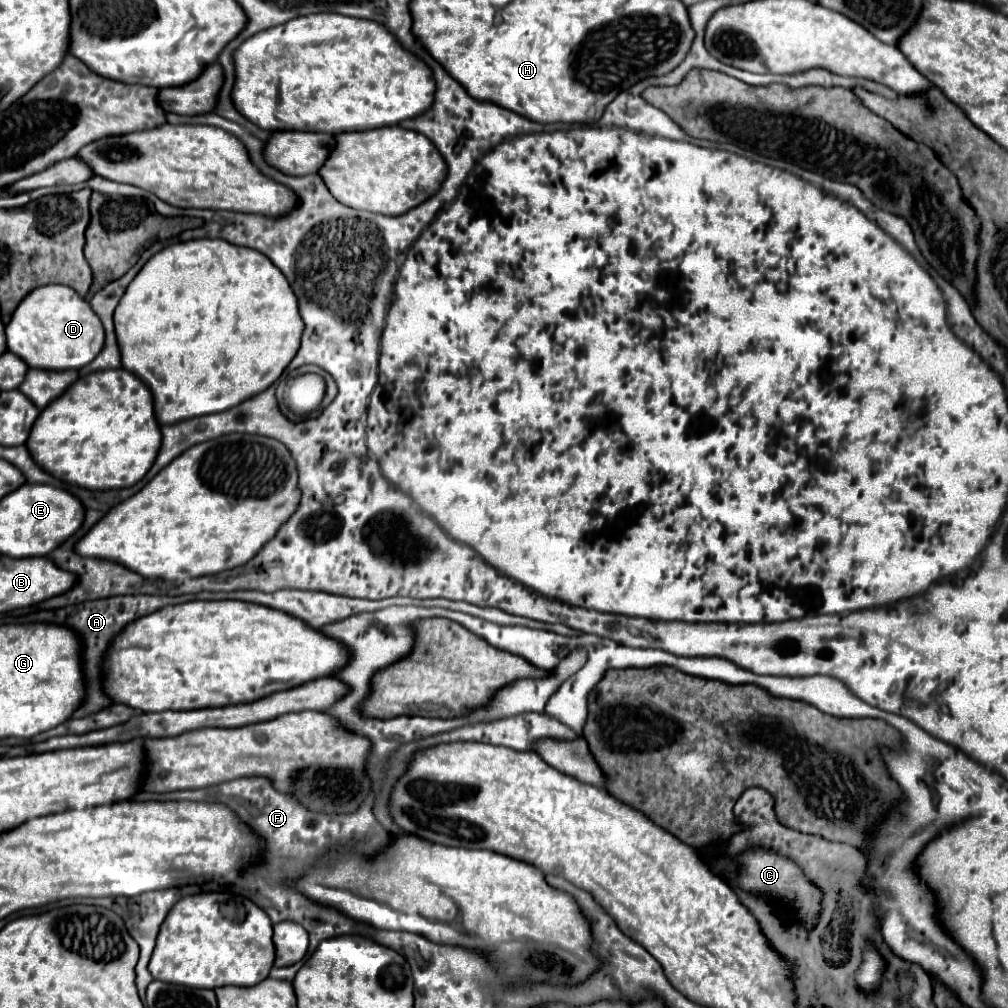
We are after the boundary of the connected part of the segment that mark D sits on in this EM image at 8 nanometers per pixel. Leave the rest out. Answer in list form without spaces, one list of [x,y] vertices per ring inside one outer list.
[[[40,286],[40,290],[32,290],[32,294],[28,294],[28,298],[24,298],[24,302],[20,302],[20,306],[16,308],[16,312],[12,314],[10,324],[6,326],[6,336],[8,336],[8,350],[20,358],[24,358],[24,362],[30,368],[44,368],[44,370],[66,370],[66,368],[82,368],[86,364],[90,364],[98,352],[104,346],[104,326],[98,318],[98,314],[92,310],[90,302],[84,300],[80,294],[76,294],[76,290],[68,288],[68,286]]]

